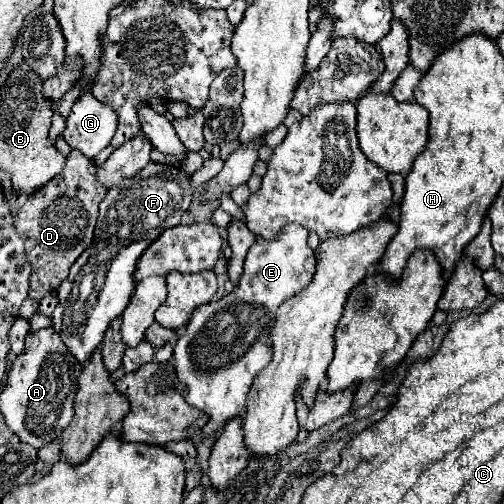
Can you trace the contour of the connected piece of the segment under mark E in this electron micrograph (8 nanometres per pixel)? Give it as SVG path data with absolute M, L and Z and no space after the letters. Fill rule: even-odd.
M296 224L284 226L276 238L256 238L250 246L244 262L244 274L238 286L216 302L208 302L198 306L192 312L192 318L186 324L186 334L178 338L174 346L174 360L176 360L176 374L188 386L186 402L202 410L210 416L208 424L202 430L192 430L192 440L202 440L206 436L214 436L214 432L224 426L228 420L240 416L246 408L246 396L252 386L254 376L268 366L268 358L272 356L272 346L268 346L268 334L272 332L272 322L276 322L276 310L280 304L294 296L296 292L304 290L312 278L312 270L316 264L314 250L306 244L308 230Z

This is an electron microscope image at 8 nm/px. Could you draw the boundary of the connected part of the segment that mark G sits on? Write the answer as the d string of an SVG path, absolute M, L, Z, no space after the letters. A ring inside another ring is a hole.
M84 92L72 106L64 138L70 148L80 150L88 158L96 158L96 154L110 144L116 126L116 112L96 100L90 92Z

